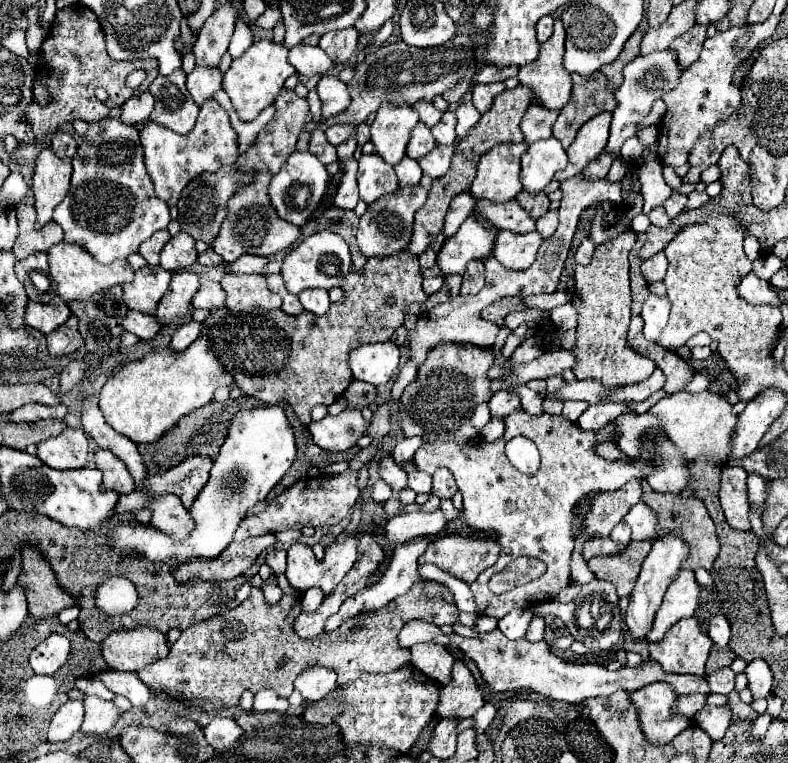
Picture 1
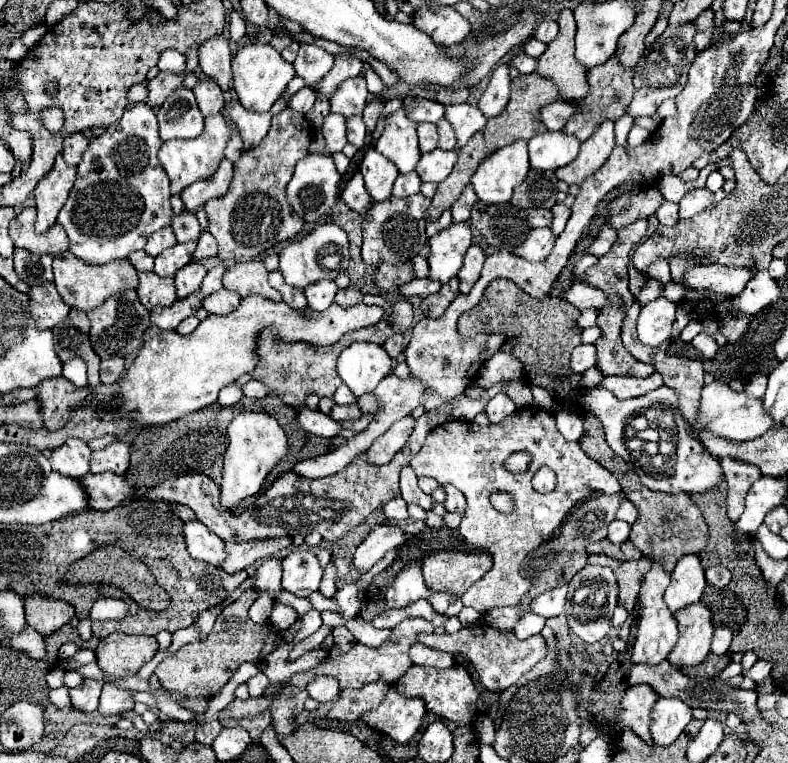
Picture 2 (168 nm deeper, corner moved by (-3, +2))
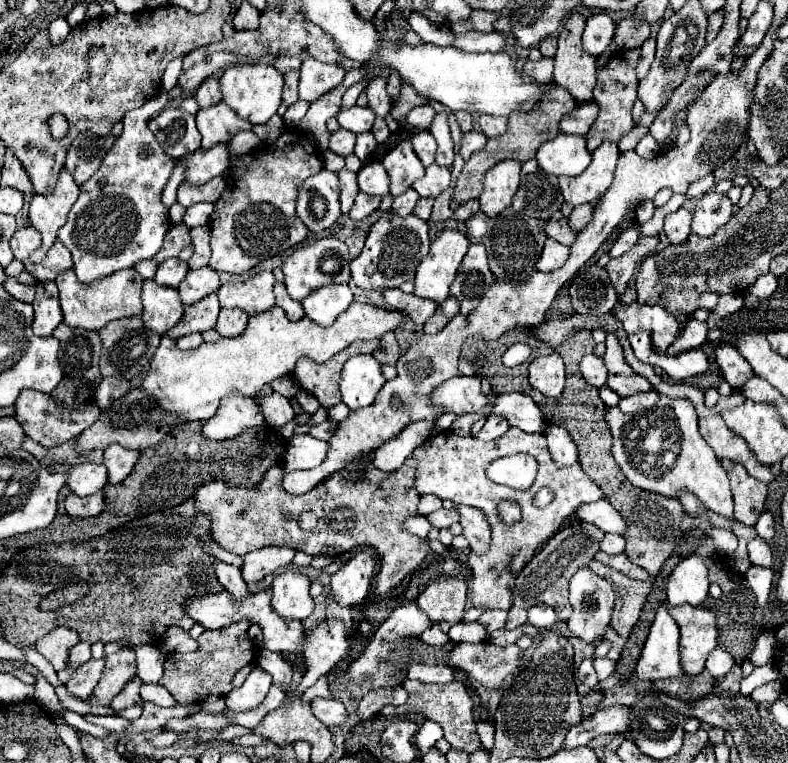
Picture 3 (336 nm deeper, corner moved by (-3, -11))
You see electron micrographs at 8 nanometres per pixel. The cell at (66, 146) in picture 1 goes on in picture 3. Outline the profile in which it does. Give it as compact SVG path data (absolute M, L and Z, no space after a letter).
M78 135L68 151L68 157L66 157L66 171L72 173L74 181L78 185L82 185L84 181L88 181L94 171L100 167L100 161L104 157L104 141L96 135Z

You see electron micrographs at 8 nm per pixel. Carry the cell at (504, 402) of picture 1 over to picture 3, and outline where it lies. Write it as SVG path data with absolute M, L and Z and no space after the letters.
M490 415L490 417L486 419L482 431L478 433L478 439L482 439L482 441L492 441L492 439L502 437L508 429L510 429L510 425L508 425L508 421L506 421L504 417L500 417L500 415Z

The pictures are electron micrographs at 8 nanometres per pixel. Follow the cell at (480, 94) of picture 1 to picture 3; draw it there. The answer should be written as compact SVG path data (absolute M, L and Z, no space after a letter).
M480 115L480 127L486 137L498 137L506 131L506 117L500 115Z

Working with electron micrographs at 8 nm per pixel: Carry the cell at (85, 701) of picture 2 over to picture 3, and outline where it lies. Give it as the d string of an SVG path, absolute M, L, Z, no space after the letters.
M90 659L88 663L84 663L72 677L70 681L66 683L66 691L68 695L80 699L80 701L88 701L92 699L92 693L98 685L98 679L102 675L102 669L104 669L104 659L96 661L96 659Z

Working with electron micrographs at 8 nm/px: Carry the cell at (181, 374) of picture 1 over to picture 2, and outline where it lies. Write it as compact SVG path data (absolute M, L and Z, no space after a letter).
M248 296L232 314L210 314L192 334L186 336L150 328L138 358L120 380L120 396L124 398L122 412L132 414L140 426L150 426L168 424L194 410L214 404L222 386L238 380L242 374L248 374L258 366L260 358L256 354L256 346L264 328L274 330L284 342L302 340L314 346L330 346L338 342L342 334L372 326L382 316L384 310L380 306L356 304L342 308L332 302L328 310L316 312L310 306L304 310L292 310L284 300L270 302L262 296Z

